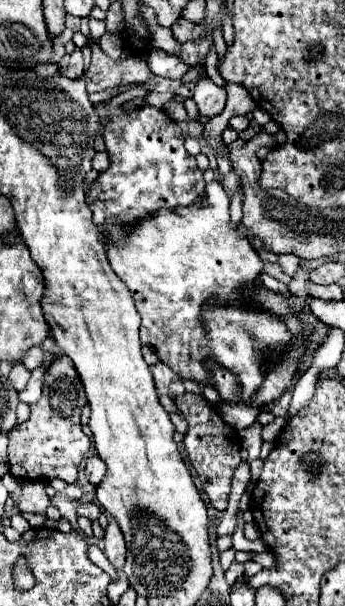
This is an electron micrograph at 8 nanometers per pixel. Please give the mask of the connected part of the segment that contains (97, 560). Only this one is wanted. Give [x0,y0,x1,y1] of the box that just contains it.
[88,545,118,581]

